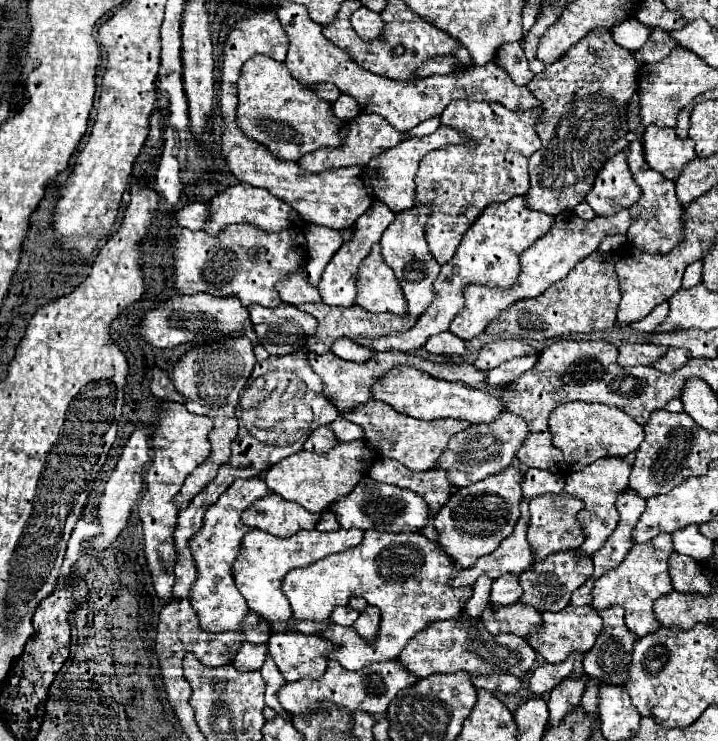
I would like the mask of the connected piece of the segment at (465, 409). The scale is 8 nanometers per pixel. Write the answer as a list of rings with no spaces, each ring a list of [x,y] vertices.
[[[397,366],[385,372],[383,378],[373,382],[371,394],[375,400],[389,404],[397,412],[419,420],[461,418],[469,420],[471,424],[477,424],[477,422],[493,422],[503,412],[497,396],[489,396],[489,392],[475,392],[473,388],[465,388],[465,384],[449,384],[445,380],[425,376],[423,372],[409,366]]]

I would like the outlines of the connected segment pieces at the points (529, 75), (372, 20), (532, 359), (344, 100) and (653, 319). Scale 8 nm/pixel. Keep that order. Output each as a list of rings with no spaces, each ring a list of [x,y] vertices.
[[[519,42],[501,44],[493,56],[493,64],[503,68],[517,86],[527,86],[527,82],[533,80],[535,76],[527,66],[527,60]]]
[[[361,6],[359,10],[353,12],[351,26],[357,32],[357,36],[361,36],[361,40],[369,42],[369,40],[375,40],[381,34],[383,20],[381,20],[381,16],[377,12],[371,12],[365,6]]]
[[[537,354],[531,356],[521,356],[521,358],[513,358],[505,364],[501,364],[499,368],[493,368],[487,372],[487,382],[493,386],[501,386],[501,384],[509,384],[513,380],[517,380],[517,376],[521,376],[523,372],[531,370],[535,366],[535,362],[539,360]]]
[[[341,94],[333,106],[333,112],[335,112],[335,116],[339,116],[339,120],[353,120],[353,116],[359,114],[359,108],[351,96]]]
[[[663,302],[663,304],[659,304],[649,316],[641,318],[637,324],[629,324],[629,328],[635,328],[635,330],[639,330],[639,332],[653,332],[653,330],[665,320],[667,312],[669,312],[669,304]]]

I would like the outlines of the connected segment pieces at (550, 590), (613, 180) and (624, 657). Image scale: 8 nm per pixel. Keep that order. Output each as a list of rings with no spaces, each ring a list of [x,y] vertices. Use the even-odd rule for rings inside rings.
[[[575,550],[549,555],[541,562],[535,562],[527,572],[521,574],[521,578],[519,578],[519,584],[523,588],[521,602],[533,606],[539,612],[545,612],[545,610],[559,612],[569,604],[573,590],[577,590],[581,584],[585,584],[585,580],[591,574],[593,574],[593,562],[589,556],[583,556]]]
[[[619,152],[603,164],[585,202],[597,212],[597,216],[613,216],[613,212],[629,208],[637,198],[639,188],[627,168],[625,154]]]
[[[611,606],[611,608],[599,610],[597,614],[603,618],[603,630],[601,630],[601,636],[597,638],[595,646],[589,652],[585,652],[585,658],[583,658],[581,666],[583,666],[587,676],[591,676],[591,678],[595,678],[599,682],[623,686],[629,664],[631,664],[631,652],[633,652],[635,636],[633,636],[633,632],[629,632],[629,628],[625,628],[623,608],[621,606]]]

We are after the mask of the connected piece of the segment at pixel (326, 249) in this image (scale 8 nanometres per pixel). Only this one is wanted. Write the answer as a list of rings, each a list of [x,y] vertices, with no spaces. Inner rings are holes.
[[[307,224],[305,238],[307,238],[307,248],[309,248],[309,264],[305,268],[307,270],[305,278],[310,284],[317,286],[321,272],[325,270],[325,264],[341,248],[343,236],[341,232],[331,230],[331,228]]]

